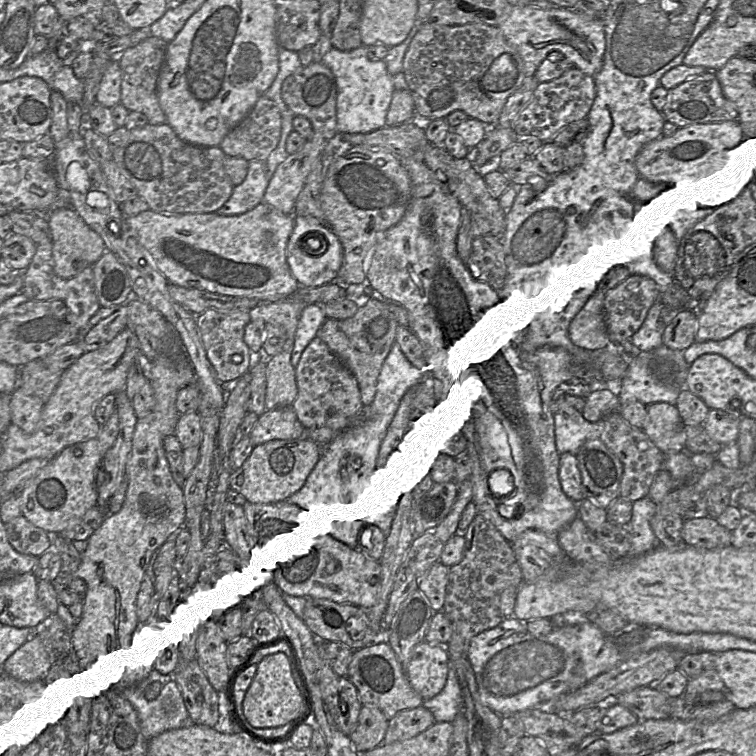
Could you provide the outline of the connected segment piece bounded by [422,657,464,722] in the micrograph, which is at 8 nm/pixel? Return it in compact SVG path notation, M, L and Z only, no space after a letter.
M449 657L449 670L446 684L435 697L423 701L422 706L429 709L436 722L453 722L464 707L464 696L454 665Z

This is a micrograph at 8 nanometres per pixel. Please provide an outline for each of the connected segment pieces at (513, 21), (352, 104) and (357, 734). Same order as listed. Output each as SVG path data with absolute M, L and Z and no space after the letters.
M513 3L509 17L498 26L507 42L513 46L523 60L526 77L535 77L540 65L551 53L561 53L574 67L596 78L604 65L606 48L605 26L603 19L589 16L581 11L567 8L541 9L531 6L520 6Z
M367 46L350 51L341 51L332 47L321 63L329 68L337 85L337 132L341 134L370 133L386 126L386 118L395 92L394 77L389 74L384 60L371 60L367 55Z
M363 704L355 730L349 735L354 749L363 754L382 744L389 720L381 709Z

